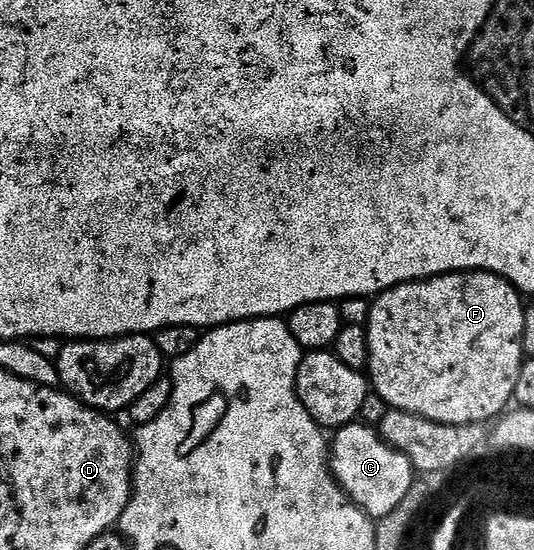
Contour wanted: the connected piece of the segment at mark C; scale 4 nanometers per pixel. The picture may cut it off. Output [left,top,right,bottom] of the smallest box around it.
[328,422,416,520]

